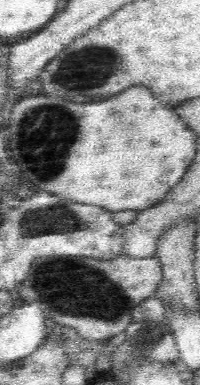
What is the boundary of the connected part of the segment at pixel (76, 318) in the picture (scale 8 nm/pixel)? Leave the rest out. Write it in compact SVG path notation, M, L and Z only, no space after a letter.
M123 252L106 261L93 257L43 257L32 262L30 271L16 290L21 292L23 298L23 302L19 303L39 303L46 318L51 318L61 326L74 328L79 336L87 340L106 341L124 332L131 324L131 308L153 297L161 278L162 266L157 255L131 258Z

